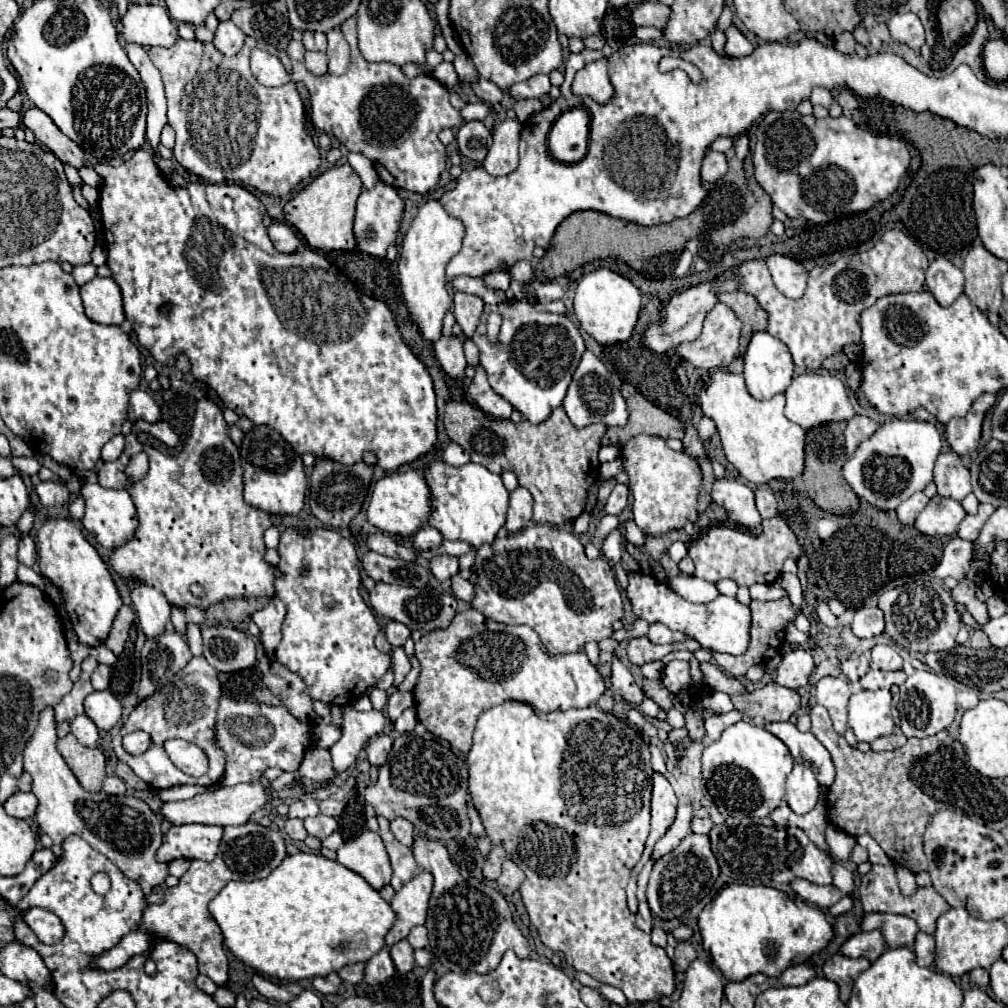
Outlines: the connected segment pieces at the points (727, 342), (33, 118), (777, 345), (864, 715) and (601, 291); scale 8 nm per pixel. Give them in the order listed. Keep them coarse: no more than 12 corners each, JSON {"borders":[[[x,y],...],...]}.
{"borders":[[[717,302],[679,356],[701,370],[735,360],[741,322]],[[37,106],[21,122],[61,162],[85,164],[83,150]],[[753,332],[743,376],[749,394],[769,400],[793,378],[785,342]],[[859,690],[849,728],[859,742],[893,734],[891,692]],[[599,268],[575,290],[575,316],[599,344],[631,338],[641,292]]]}

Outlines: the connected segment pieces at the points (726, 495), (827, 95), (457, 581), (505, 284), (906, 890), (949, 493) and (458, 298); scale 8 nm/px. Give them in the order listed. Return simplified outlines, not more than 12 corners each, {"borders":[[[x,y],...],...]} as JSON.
{"borders":[[[737,478],[713,484],[713,502],[729,522],[761,526],[753,490]],[[813,88],[811,102],[829,110],[833,104],[831,92]],[[459,574],[451,578],[453,594],[463,602],[473,600],[473,586]],[[507,270],[489,272],[485,278],[491,290],[509,288]],[[897,868],[903,894],[913,894],[917,888],[915,874],[907,868]],[[955,452],[935,462],[937,494],[961,502],[971,492],[969,470]],[[455,292],[453,312],[465,338],[475,334],[485,302]]]}

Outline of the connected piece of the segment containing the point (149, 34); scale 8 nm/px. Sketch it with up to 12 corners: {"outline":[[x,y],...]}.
{"outline":[[131,4],[119,40],[145,48],[173,46],[177,24],[167,8]]}

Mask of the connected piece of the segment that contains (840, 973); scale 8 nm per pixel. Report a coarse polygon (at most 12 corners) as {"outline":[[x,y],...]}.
{"outline":[[835,954],[823,974],[841,988],[841,1000],[851,996],[853,982],[869,966],[867,958]]}

